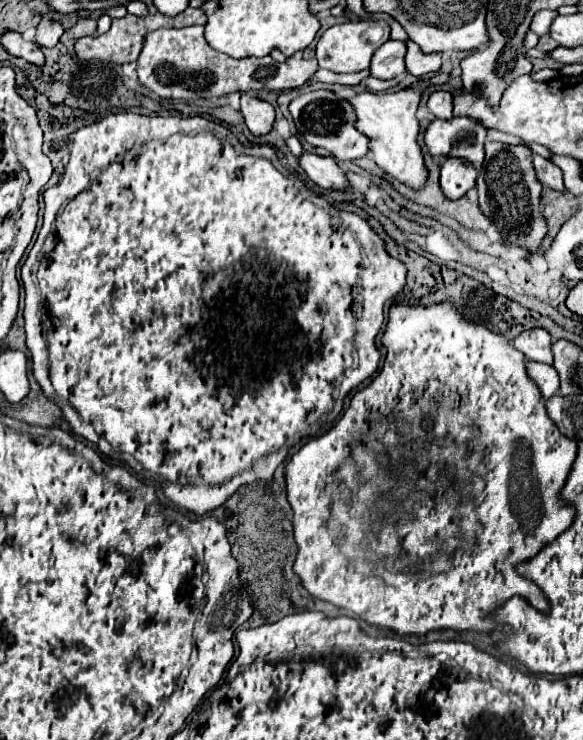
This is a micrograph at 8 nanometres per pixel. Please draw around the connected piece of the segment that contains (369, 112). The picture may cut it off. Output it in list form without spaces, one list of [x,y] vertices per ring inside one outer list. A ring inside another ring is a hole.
[[[438,72],[432,78],[426,78],[422,84],[408,88],[408,90],[400,90],[400,92],[358,92],[350,98],[346,98],[346,102],[352,104],[352,108],[356,110],[356,130],[360,130],[364,136],[368,136],[370,140],[370,154],[374,158],[374,162],[388,172],[390,176],[394,176],[396,180],[404,182],[410,188],[422,188],[426,182],[426,168],[424,168],[424,156],[418,144],[418,118],[416,118],[416,110],[422,98],[422,92],[428,88],[440,88],[448,84],[448,74]]]

